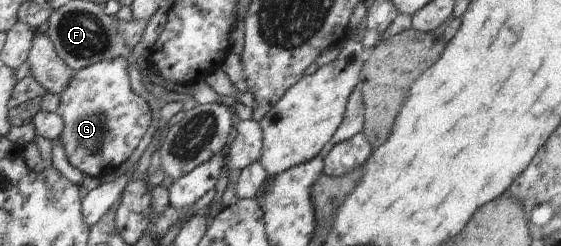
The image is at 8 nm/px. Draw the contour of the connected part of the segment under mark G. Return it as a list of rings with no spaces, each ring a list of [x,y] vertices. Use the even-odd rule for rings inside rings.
[[[124,57],[99,61],[74,72],[72,81],[59,96],[57,113],[62,118],[64,129],[58,138],[70,165],[85,176],[109,178],[134,153],[152,125],[148,103],[130,86],[128,61]]]

